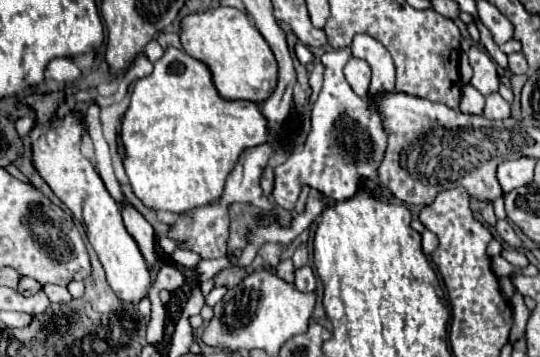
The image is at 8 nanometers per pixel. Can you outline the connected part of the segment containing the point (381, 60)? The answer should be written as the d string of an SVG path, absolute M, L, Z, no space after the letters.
M357 34L351 44L353 56L365 60L373 70L373 80L369 92L393 92L395 84L395 66L387 48L371 38L369 34Z

